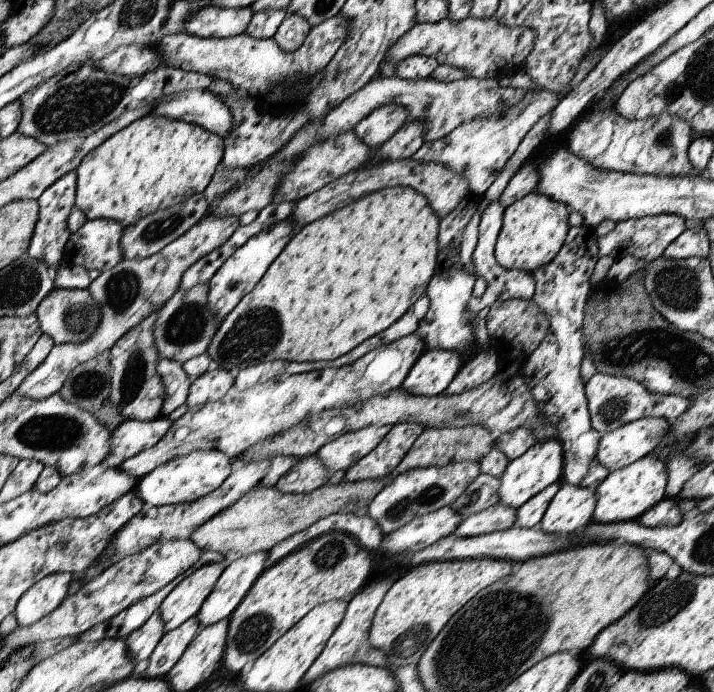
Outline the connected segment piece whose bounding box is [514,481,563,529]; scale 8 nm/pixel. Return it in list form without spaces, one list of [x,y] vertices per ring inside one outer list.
[[[558,481],[554,482],[554,484],[548,485],[544,490],[535,494],[530,500],[528,500],[528,502],[525,502],[517,510],[517,519],[514,526],[523,529],[532,529],[538,526],[550,504],[550,501],[560,490],[562,483],[562,481]]]

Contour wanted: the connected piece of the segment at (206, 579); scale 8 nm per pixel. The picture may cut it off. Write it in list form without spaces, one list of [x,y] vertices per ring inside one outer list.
[[[226,561],[207,564],[198,568],[194,574],[182,576],[177,581],[174,590],[166,596],[158,610],[161,612],[166,633],[197,614],[226,566]]]

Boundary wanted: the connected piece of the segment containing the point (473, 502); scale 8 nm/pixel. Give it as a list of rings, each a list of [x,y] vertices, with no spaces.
[[[481,472],[466,488],[466,492],[453,502],[452,508],[463,517],[469,517],[498,504],[500,481]]]

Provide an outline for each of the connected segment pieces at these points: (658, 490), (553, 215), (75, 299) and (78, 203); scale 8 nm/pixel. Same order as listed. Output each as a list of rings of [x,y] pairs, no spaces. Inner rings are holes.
[[[654,452],[628,466],[609,471],[608,476],[594,490],[597,494],[593,512],[593,522],[612,524],[626,521],[638,521],[646,510],[666,498],[667,466]]]
[[[535,190],[505,208],[503,225],[495,244],[495,259],[505,269],[533,272],[548,264],[564,246],[571,209]]]
[[[54,287],[37,306],[34,312],[44,334],[47,334],[55,344],[79,343],[94,337],[99,325],[101,308],[92,298],[89,289],[59,289]]]
[[[144,115],[108,137],[79,161],[75,170],[75,206],[84,212],[87,220],[113,220],[125,229],[158,209],[167,209],[188,200],[192,195],[203,193],[221,164],[224,149],[225,142],[221,136],[208,132],[196,123]]]

